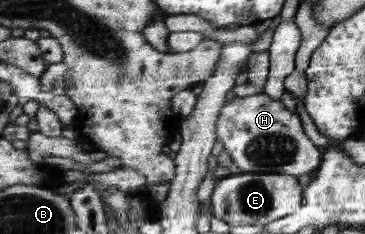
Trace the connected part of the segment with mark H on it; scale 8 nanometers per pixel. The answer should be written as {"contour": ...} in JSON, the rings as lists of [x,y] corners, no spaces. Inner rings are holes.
{"contour":[[[264,92],[250,97],[235,97],[224,106],[223,112],[217,123],[217,141],[222,144],[223,150],[227,150],[233,158],[237,172],[291,175],[301,177],[311,171],[319,170],[323,164],[324,149],[317,146],[305,131],[304,123],[300,115],[286,109],[282,101],[273,100]]]}

